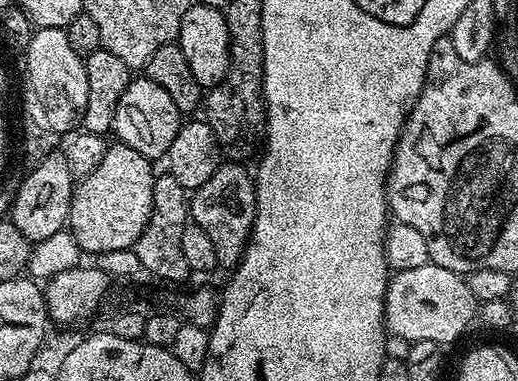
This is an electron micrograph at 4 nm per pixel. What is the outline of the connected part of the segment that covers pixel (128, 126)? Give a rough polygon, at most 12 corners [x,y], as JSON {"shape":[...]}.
{"shape":[[135,76],[116,103],[113,136],[165,158],[184,114],[168,91]]}

